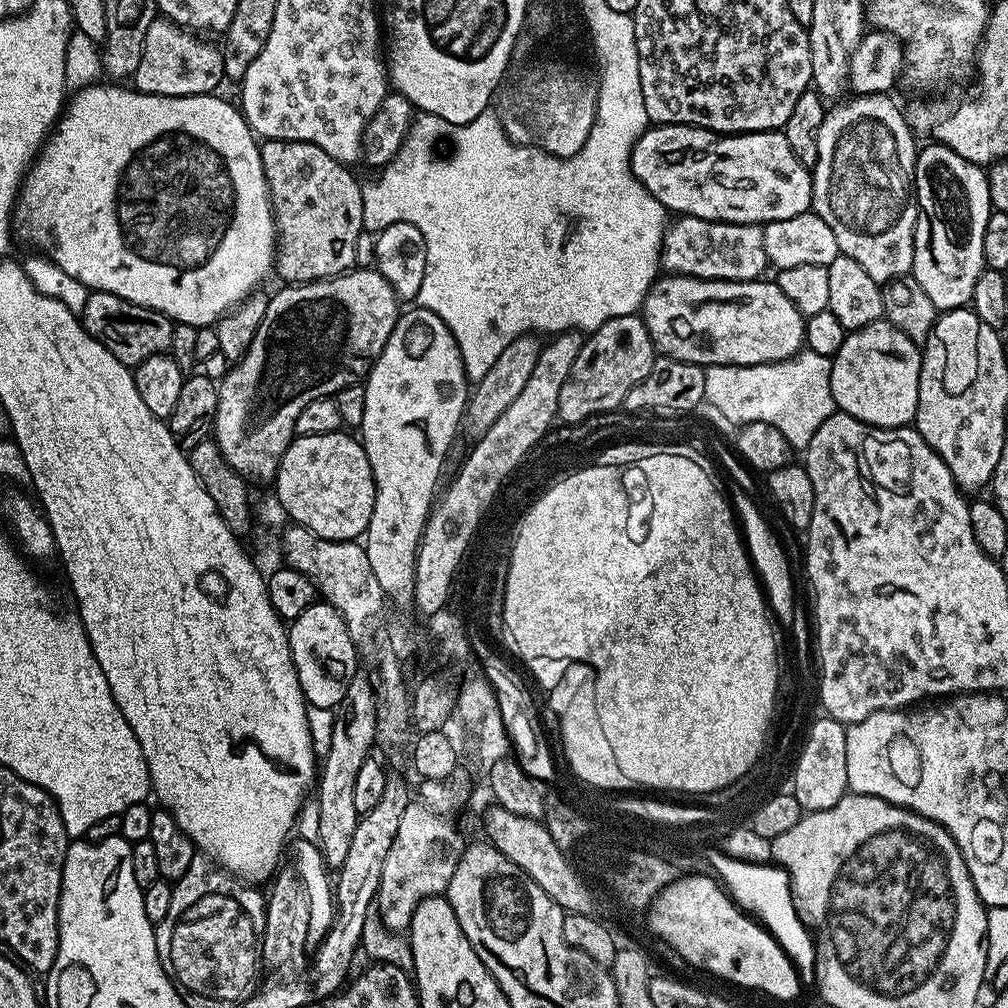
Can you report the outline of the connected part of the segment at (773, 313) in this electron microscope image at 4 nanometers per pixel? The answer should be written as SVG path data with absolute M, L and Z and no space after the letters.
M664 274L646 294L642 315L659 355L701 366L769 364L790 358L805 347L806 318L768 278L703 280Z

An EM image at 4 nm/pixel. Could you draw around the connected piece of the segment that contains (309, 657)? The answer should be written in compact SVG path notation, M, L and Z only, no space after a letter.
M317 602L302 610L302 614L287 625L287 630L290 654L305 700L314 706L335 709L342 698L346 698L346 690L358 674L358 649L350 638L350 630L342 614L327 602Z

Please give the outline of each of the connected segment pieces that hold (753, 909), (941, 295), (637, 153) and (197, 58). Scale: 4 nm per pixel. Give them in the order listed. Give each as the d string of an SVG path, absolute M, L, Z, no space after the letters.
M729 855L722 856L721 881L729 896L745 911L752 913L764 924L768 932L791 958L803 985L813 985L816 980L816 946L811 931L805 927L794 906L788 872L776 864L758 864L740 861Z
M928 142L916 154L916 207L920 209L914 230L914 262L910 275L926 290L930 302L938 310L962 308L971 305L974 282L985 270L982 254L982 234L986 234L986 222L993 212L990 202L990 186L987 171L974 162L966 162L962 154L954 154L944 144Z
M689 124L649 126L632 151L632 172L662 202L669 213L721 220L731 224L766 225L771 220L789 220L812 206L812 173L790 150L783 131L721 134Z
M157 18L146 30L146 42L142 46L142 62L134 77L134 87L138 92L158 94L159 96L203 96L217 91L220 83L225 83L224 53L219 47L211 44L211 39L201 38L197 33L180 27L170 20Z

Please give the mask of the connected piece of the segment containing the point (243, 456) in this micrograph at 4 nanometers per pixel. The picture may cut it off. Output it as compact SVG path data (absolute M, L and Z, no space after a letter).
M357 266L351 272L342 273L341 276L332 276L328 280L311 280L308 284L284 286L281 292L271 293L268 296L266 314L258 326L258 334L254 334L254 342L250 342L250 350L246 350L244 357L235 361L229 367L228 373L225 374L224 379L219 381L218 384L220 393L218 394L214 439L218 450L222 450L222 458L226 458L226 462L230 462L232 469L249 482L255 482L255 480L275 481L276 471L282 462L282 454L286 454L286 450L292 445L296 436L298 414L302 414L302 410L310 402L335 397L338 390L342 390L351 384L361 383L367 377L370 369L376 365L376 359L382 354L382 350L394 330L396 320L399 319L401 311L402 301L400 297L392 289L390 282L386 282L386 278L372 266L368 266L368 268Z

